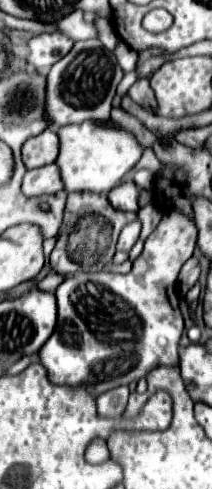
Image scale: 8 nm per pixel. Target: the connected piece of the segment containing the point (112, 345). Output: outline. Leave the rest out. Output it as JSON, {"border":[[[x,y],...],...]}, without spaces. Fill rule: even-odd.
{"border":[[[170,210],[162,216],[162,222],[144,242],[144,250],[134,262],[130,274],[112,272],[78,272],[66,278],[58,290],[58,324],[48,342],[40,348],[38,356],[48,370],[48,380],[58,386],[84,386],[94,398],[118,388],[138,382],[156,366],[178,366],[178,342],[184,330],[184,318],[178,310],[178,298],[168,294],[168,286],[176,286],[182,264],[192,256],[196,248],[196,226],[190,218],[178,210]]]}

